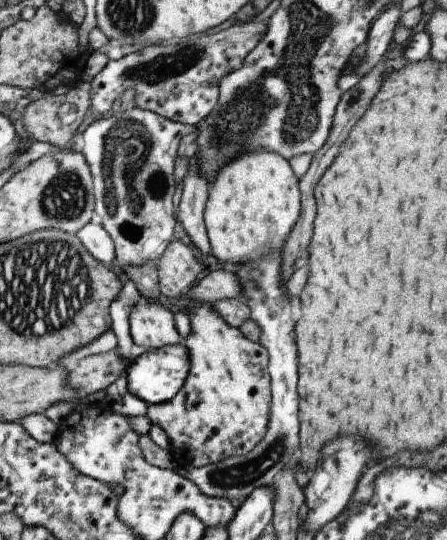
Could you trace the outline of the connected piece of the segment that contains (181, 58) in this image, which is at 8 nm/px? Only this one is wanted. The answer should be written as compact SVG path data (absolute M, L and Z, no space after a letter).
M250 21L232 25L228 29L212 35L188 40L186 44L144 46L139 51L127 54L120 59L112 59L95 75L91 82L93 86L91 107L96 109L95 114L99 112L103 115L104 112L111 109L112 102L127 91L136 99L138 107L151 110L173 121L196 126L218 104L221 80L228 74L228 71L232 72L239 67L241 58L245 58L246 54L256 48L258 40L264 36L266 30L264 24Z

